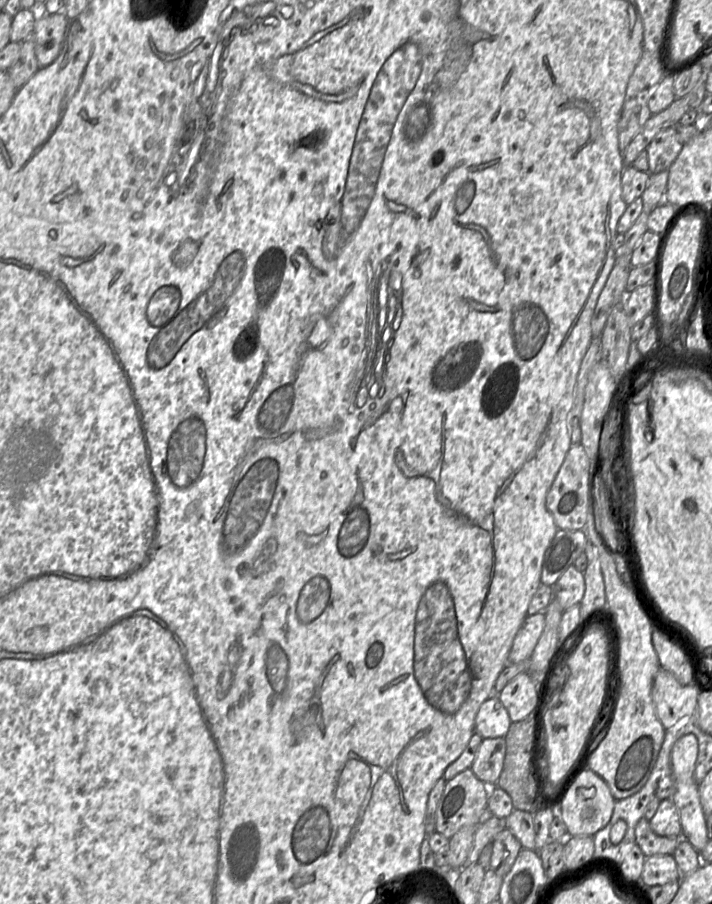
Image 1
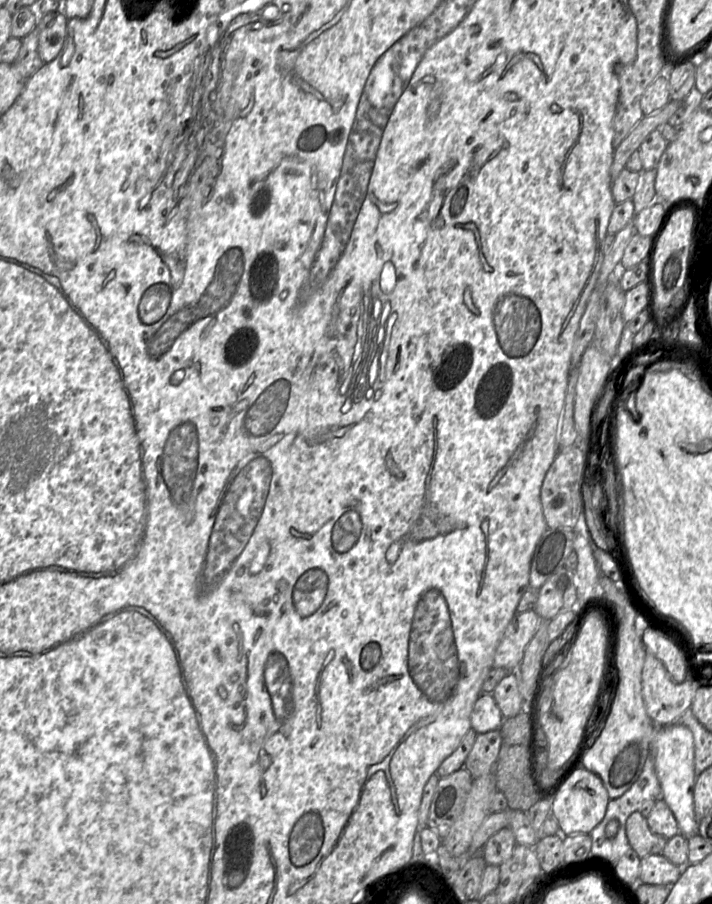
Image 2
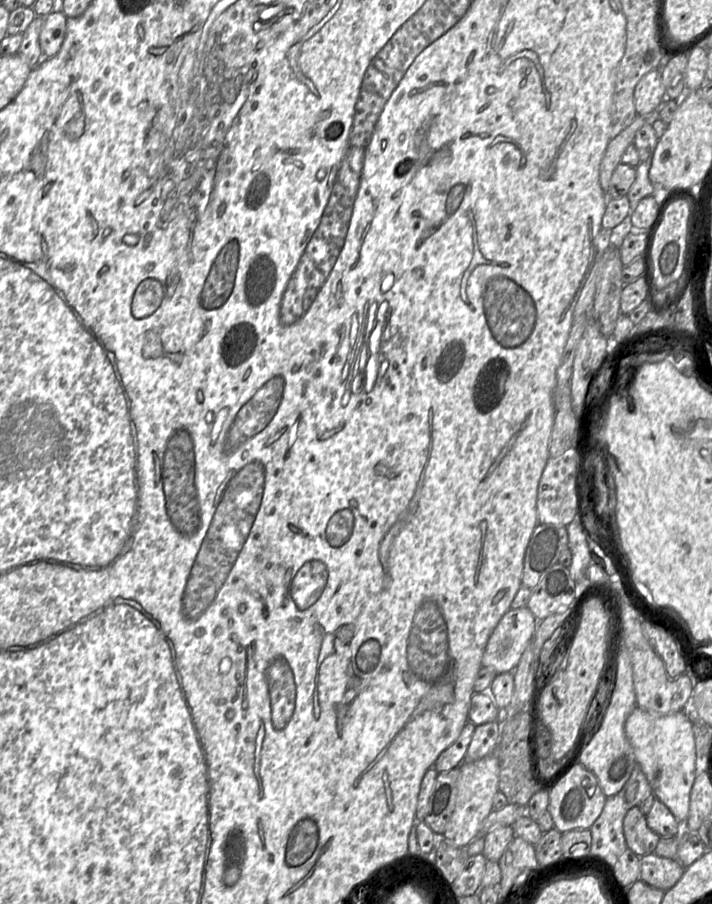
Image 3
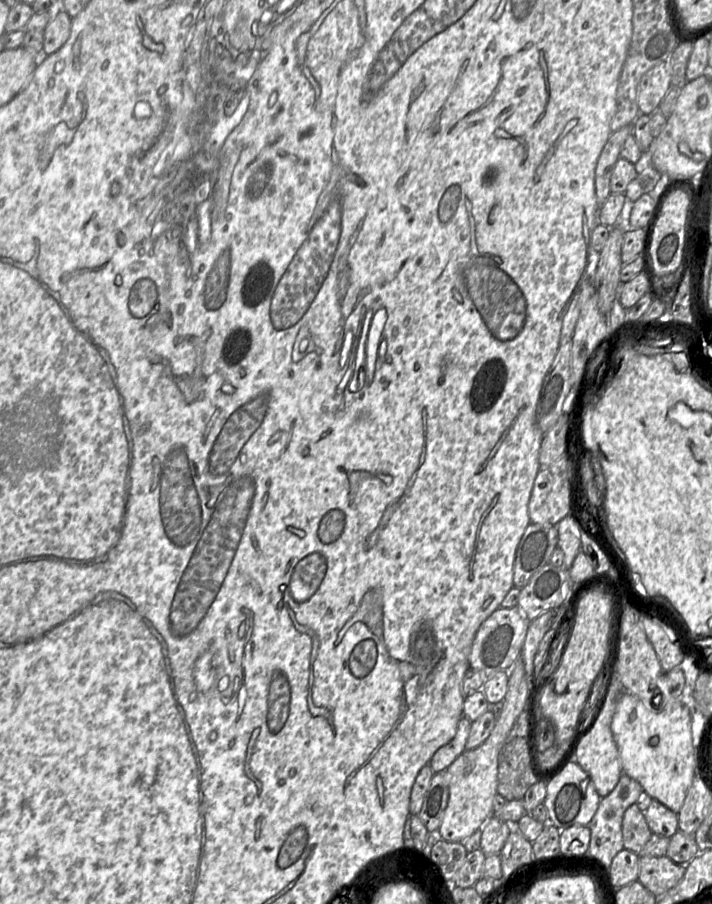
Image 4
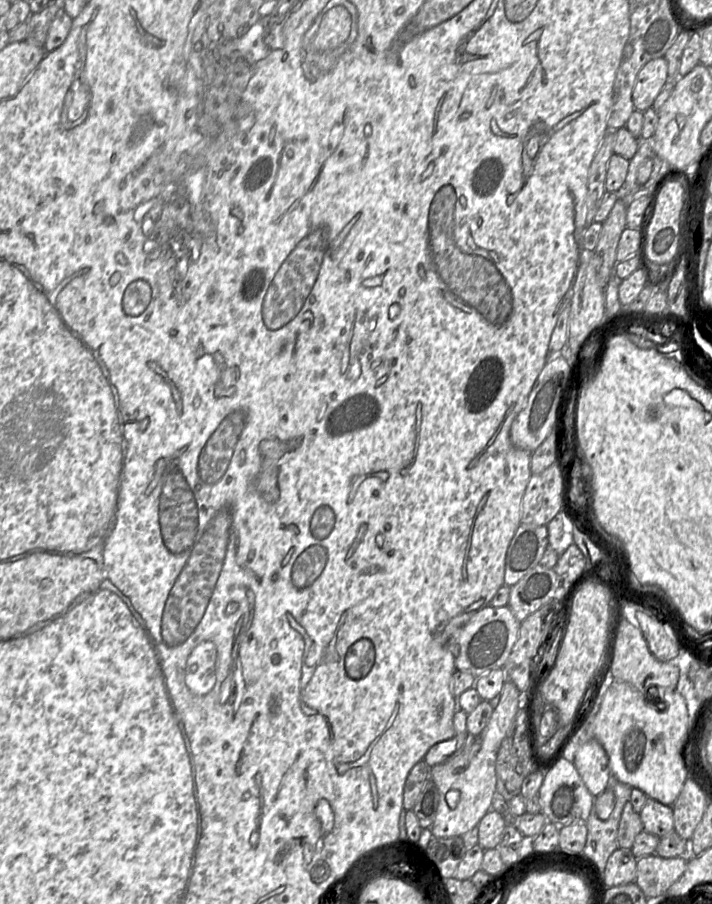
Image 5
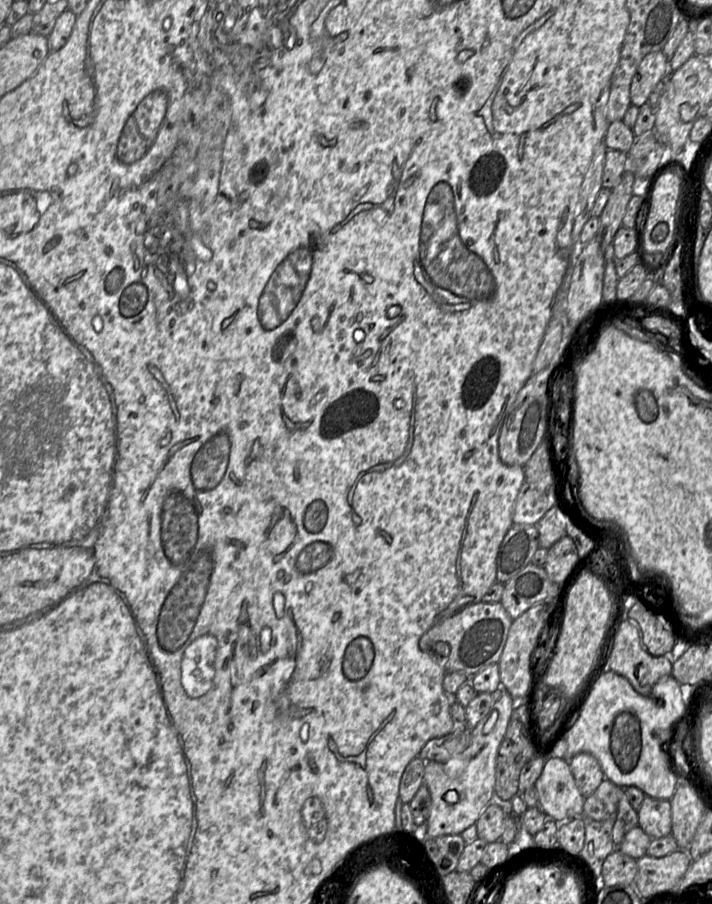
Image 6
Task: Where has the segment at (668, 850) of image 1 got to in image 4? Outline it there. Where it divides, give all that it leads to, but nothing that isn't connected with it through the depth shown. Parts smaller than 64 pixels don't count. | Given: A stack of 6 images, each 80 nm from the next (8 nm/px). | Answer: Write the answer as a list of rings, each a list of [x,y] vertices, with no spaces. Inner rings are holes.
[[[632,804],[625,811],[622,820],[623,846],[636,854],[640,853],[652,836],[643,812],[637,804]]]

